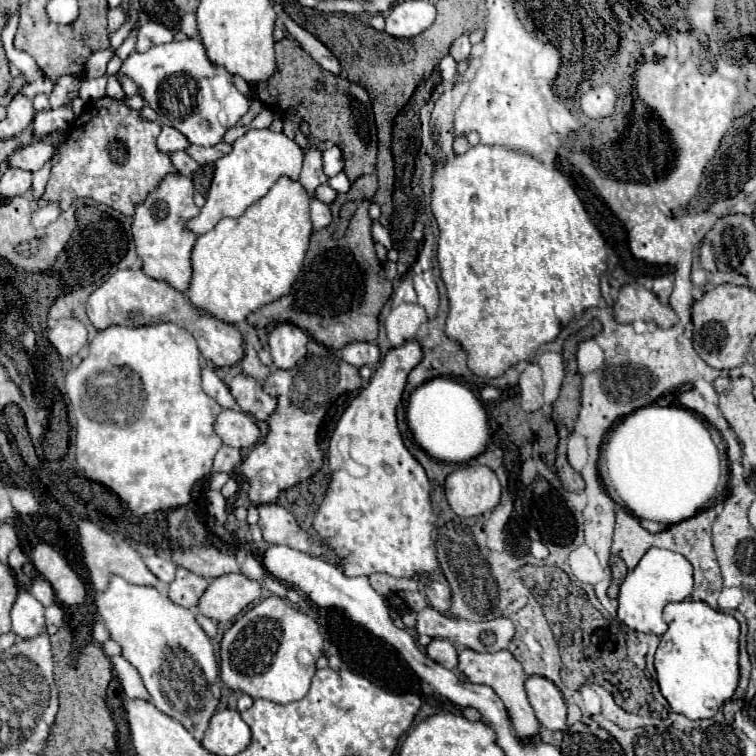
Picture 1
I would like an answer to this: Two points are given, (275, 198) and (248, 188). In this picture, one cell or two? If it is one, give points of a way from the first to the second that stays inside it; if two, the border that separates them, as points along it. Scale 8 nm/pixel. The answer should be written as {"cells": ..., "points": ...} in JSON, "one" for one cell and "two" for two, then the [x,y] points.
{"cells":"two","points":[[213,230],[223,218],[240,218],[253,204],[259,202],[269,192],[281,176],[288,176],[293,180],[299,179]]}

